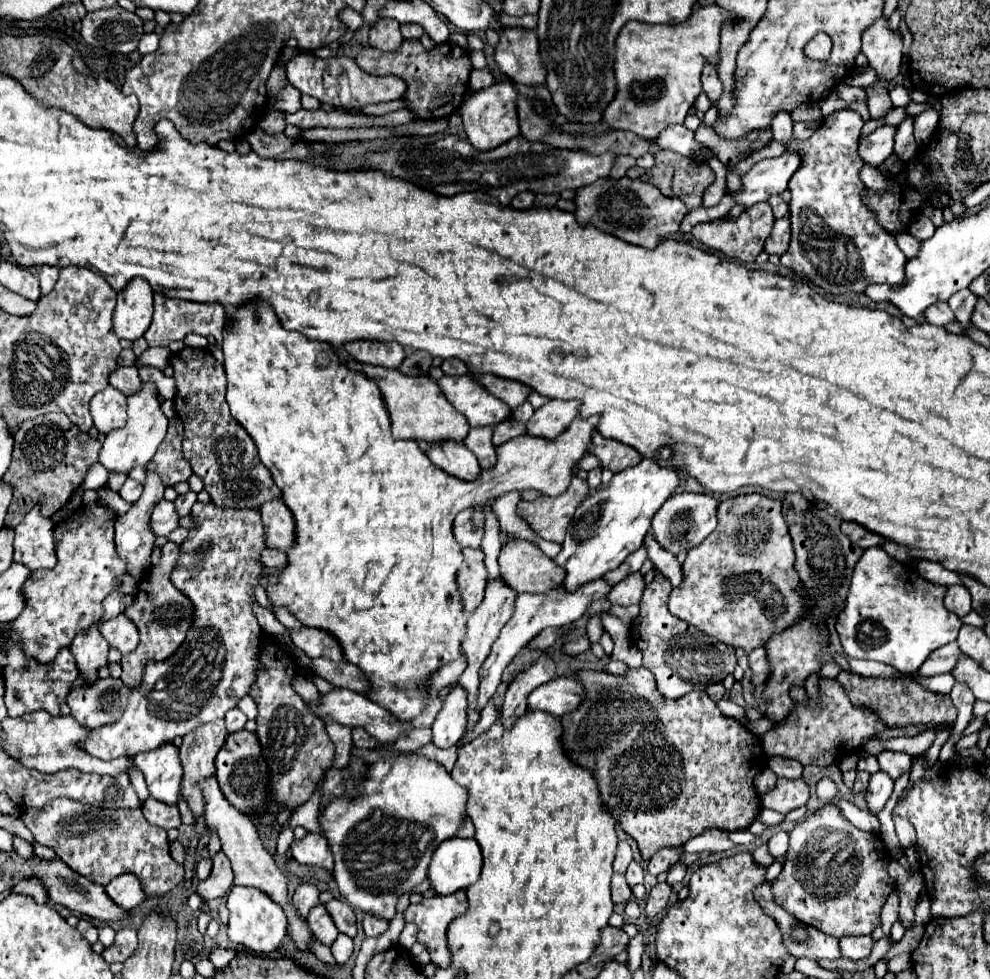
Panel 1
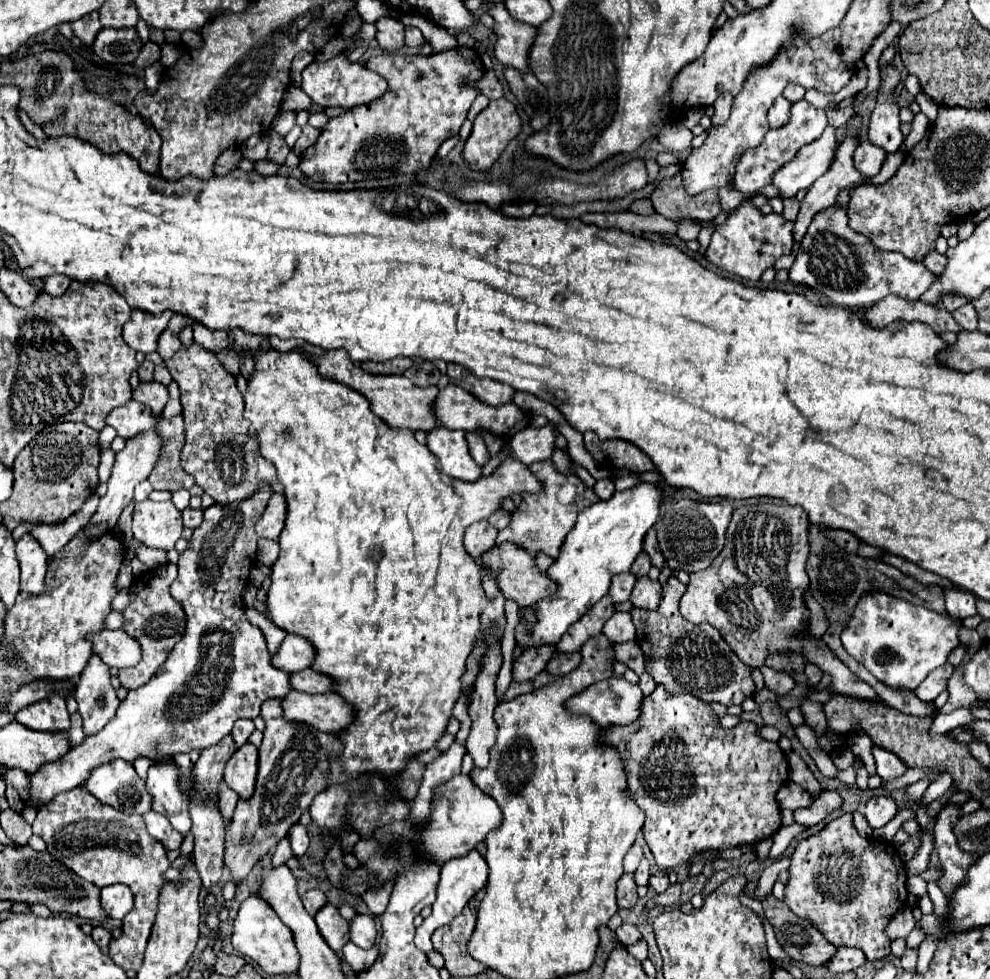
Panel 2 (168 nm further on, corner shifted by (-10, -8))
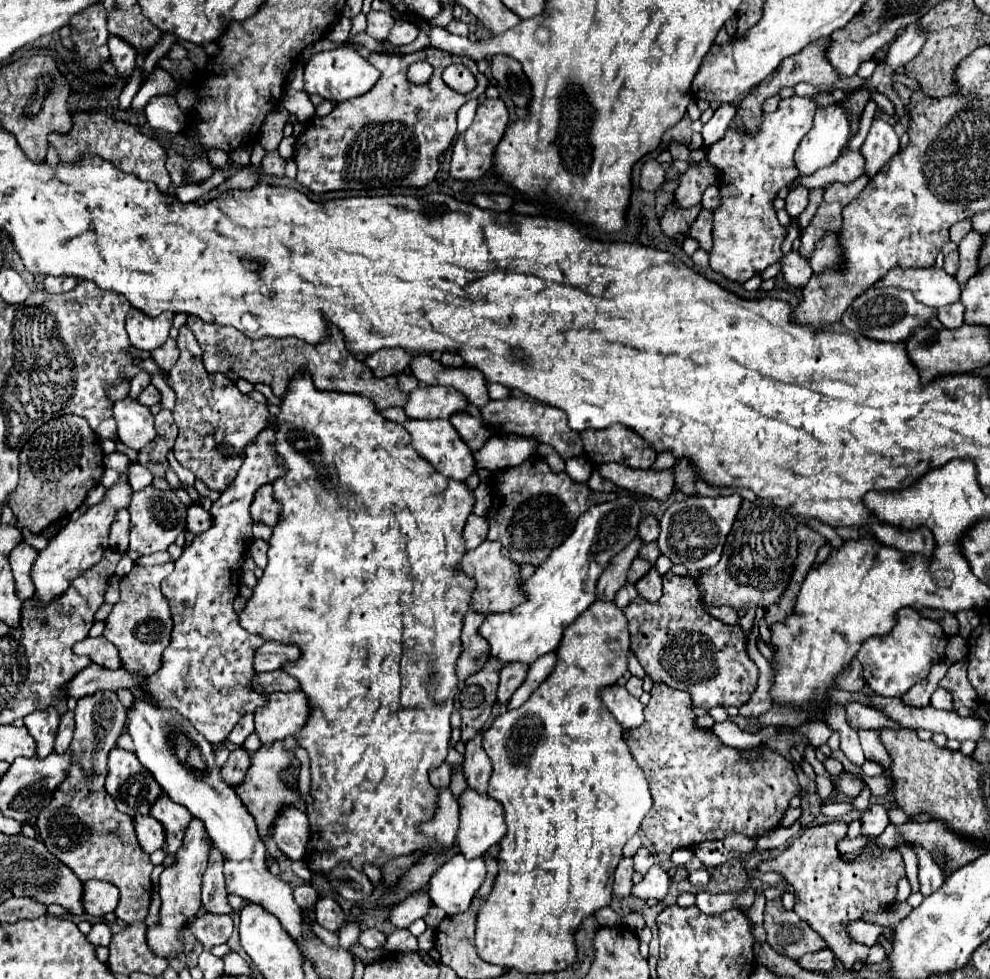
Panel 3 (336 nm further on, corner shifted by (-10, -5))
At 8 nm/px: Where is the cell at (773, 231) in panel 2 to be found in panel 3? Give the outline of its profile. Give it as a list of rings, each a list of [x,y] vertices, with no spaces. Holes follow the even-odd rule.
[[[792,96],[792,98],[780,100],[776,112],[770,112],[770,114],[764,112],[762,114],[756,134],[750,132],[748,128],[728,128],[726,136],[710,146],[708,160],[720,172],[720,184],[718,184],[718,188],[720,188],[720,206],[714,210],[714,228],[712,228],[714,246],[712,246],[712,252],[710,252],[712,270],[724,274],[730,280],[736,280],[736,282],[744,284],[756,272],[762,272],[770,264],[776,264],[776,262],[782,260],[780,244],[786,238],[788,228],[780,226],[772,202],[786,184],[792,184],[800,176],[800,172],[796,170],[796,164],[794,164],[794,152],[796,152],[798,144],[802,142],[802,138],[810,132],[814,114],[816,114],[816,104],[814,104],[812,98]]]

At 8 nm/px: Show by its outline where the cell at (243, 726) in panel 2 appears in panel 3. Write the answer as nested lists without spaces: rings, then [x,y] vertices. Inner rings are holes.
[[[246,714],[246,716],[242,716],[242,720],[232,728],[228,740],[230,740],[232,744],[236,744],[236,746],[242,746],[242,742],[246,740],[246,736],[252,734],[252,732],[254,732],[254,714]]]

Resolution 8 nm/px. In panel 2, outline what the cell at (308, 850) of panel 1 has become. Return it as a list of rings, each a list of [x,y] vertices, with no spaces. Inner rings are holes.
[[[294,825],[288,833],[290,837],[290,845],[292,845],[292,851],[296,857],[304,857],[306,851],[308,851],[308,845],[310,845],[310,839],[308,839],[308,831],[302,827],[302,825]]]

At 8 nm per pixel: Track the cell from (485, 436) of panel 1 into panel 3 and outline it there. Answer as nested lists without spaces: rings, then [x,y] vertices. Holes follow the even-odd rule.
[[[456,412],[456,414],[450,418],[450,422],[452,422],[452,426],[458,430],[460,438],[466,442],[466,446],[468,446],[472,452],[480,450],[480,448],[486,444],[486,440],[492,436],[490,428],[488,428],[480,418],[470,416],[468,412]]]

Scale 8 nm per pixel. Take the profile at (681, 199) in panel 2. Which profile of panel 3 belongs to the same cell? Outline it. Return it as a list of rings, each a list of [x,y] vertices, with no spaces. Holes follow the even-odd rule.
[[[668,206],[668,210],[660,218],[662,234],[668,236],[668,238],[676,238],[678,234],[688,232],[690,224],[696,220],[700,210],[702,210],[700,206],[694,206],[694,208],[688,208],[688,210],[678,210],[674,206]]]

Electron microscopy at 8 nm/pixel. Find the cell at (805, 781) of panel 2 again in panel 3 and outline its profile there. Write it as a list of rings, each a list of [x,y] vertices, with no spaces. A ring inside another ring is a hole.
[[[846,774],[846,776],[838,778],[838,782],[836,782],[836,788],[840,790],[840,800],[852,800],[852,796],[856,796],[864,786],[866,786],[864,780],[860,780],[858,776],[852,776],[852,774]]]

